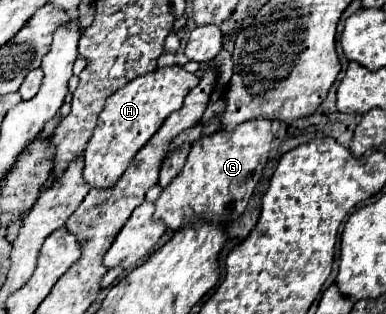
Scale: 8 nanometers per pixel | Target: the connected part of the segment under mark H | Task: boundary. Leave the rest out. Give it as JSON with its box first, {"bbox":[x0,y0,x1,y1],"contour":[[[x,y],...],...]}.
{"bbox":[84,65,198,187],"contour":[[[180,65],[160,67],[148,75],[132,79],[124,89],[108,97],[108,105],[100,113],[100,121],[84,151],[84,179],[92,187],[112,187],[126,171],[134,155],[144,143],[160,129],[164,119],[184,105],[184,97],[198,85],[194,73],[184,71]]]}

